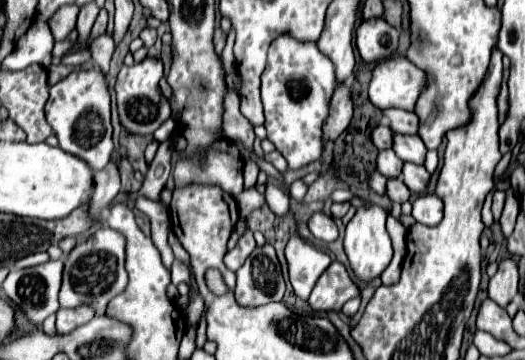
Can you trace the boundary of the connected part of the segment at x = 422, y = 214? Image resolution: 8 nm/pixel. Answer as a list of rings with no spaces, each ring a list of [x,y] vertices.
[[[419,195],[413,201],[413,217],[423,225],[437,225],[443,215],[443,203],[437,195]]]

